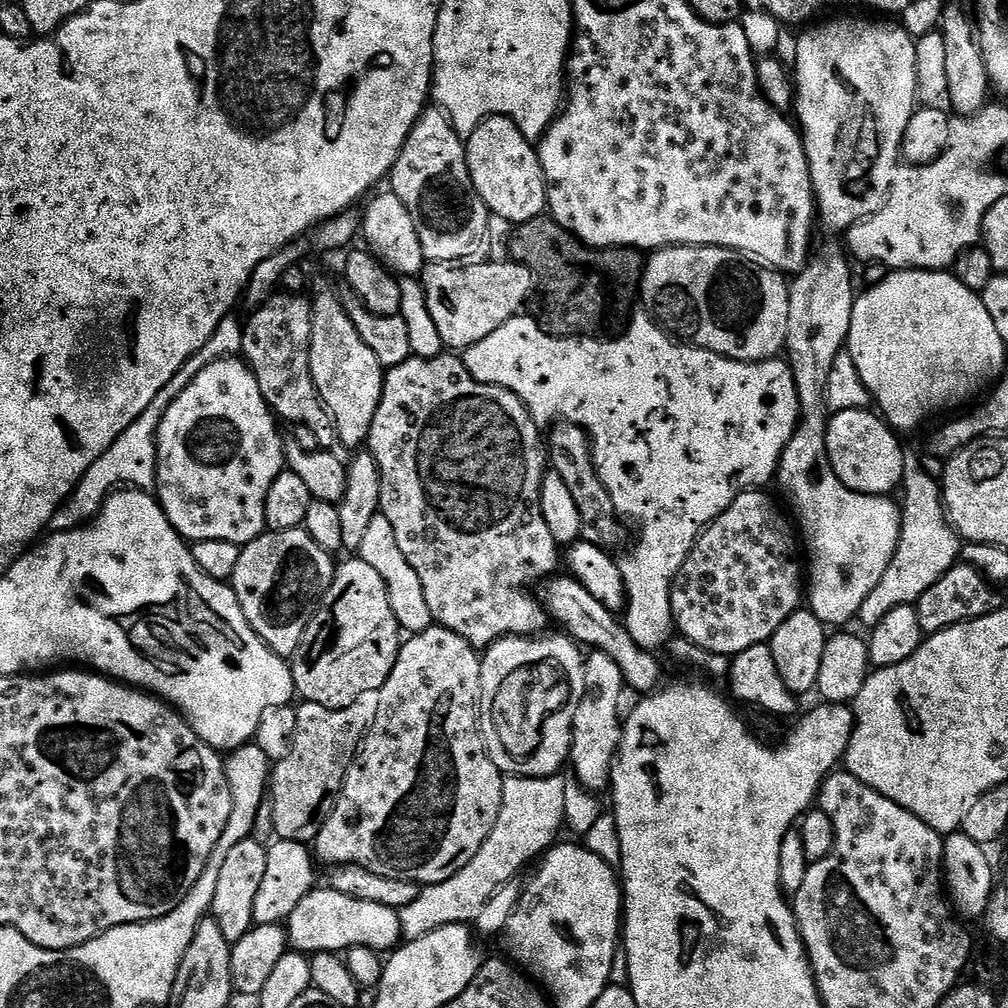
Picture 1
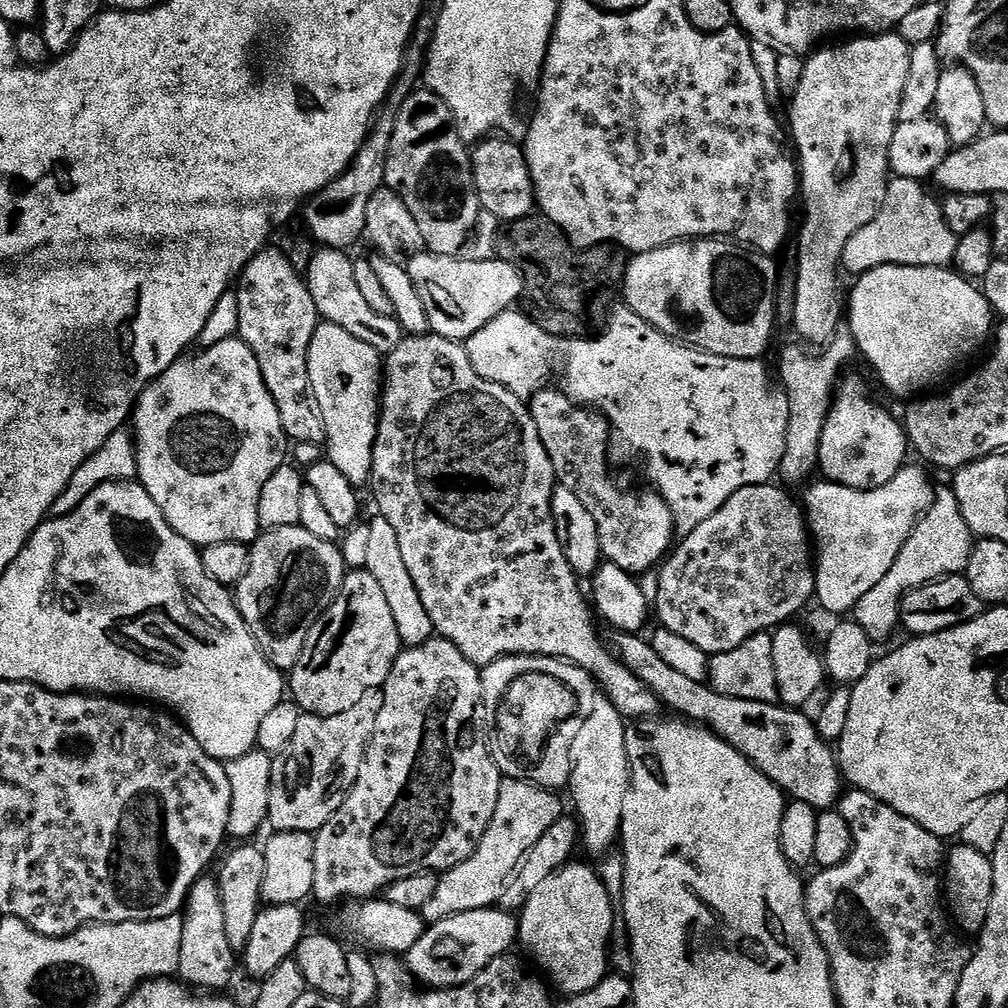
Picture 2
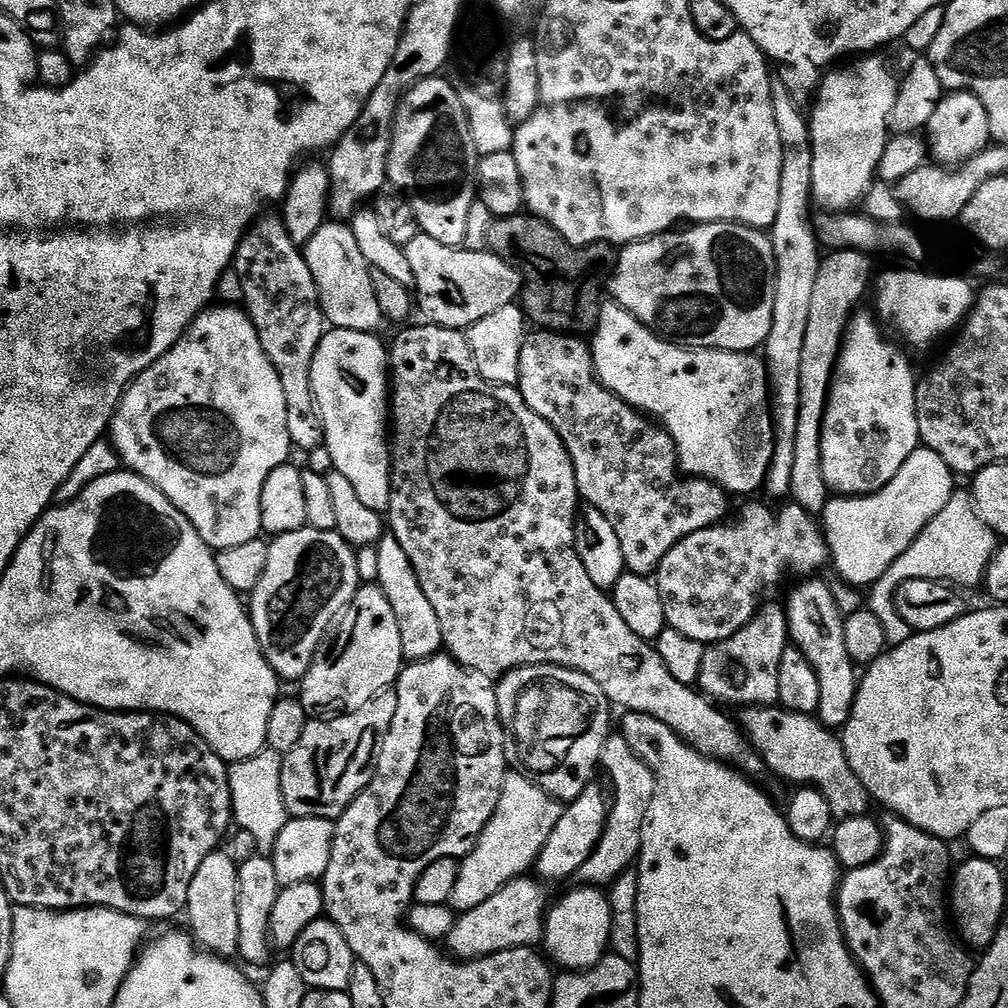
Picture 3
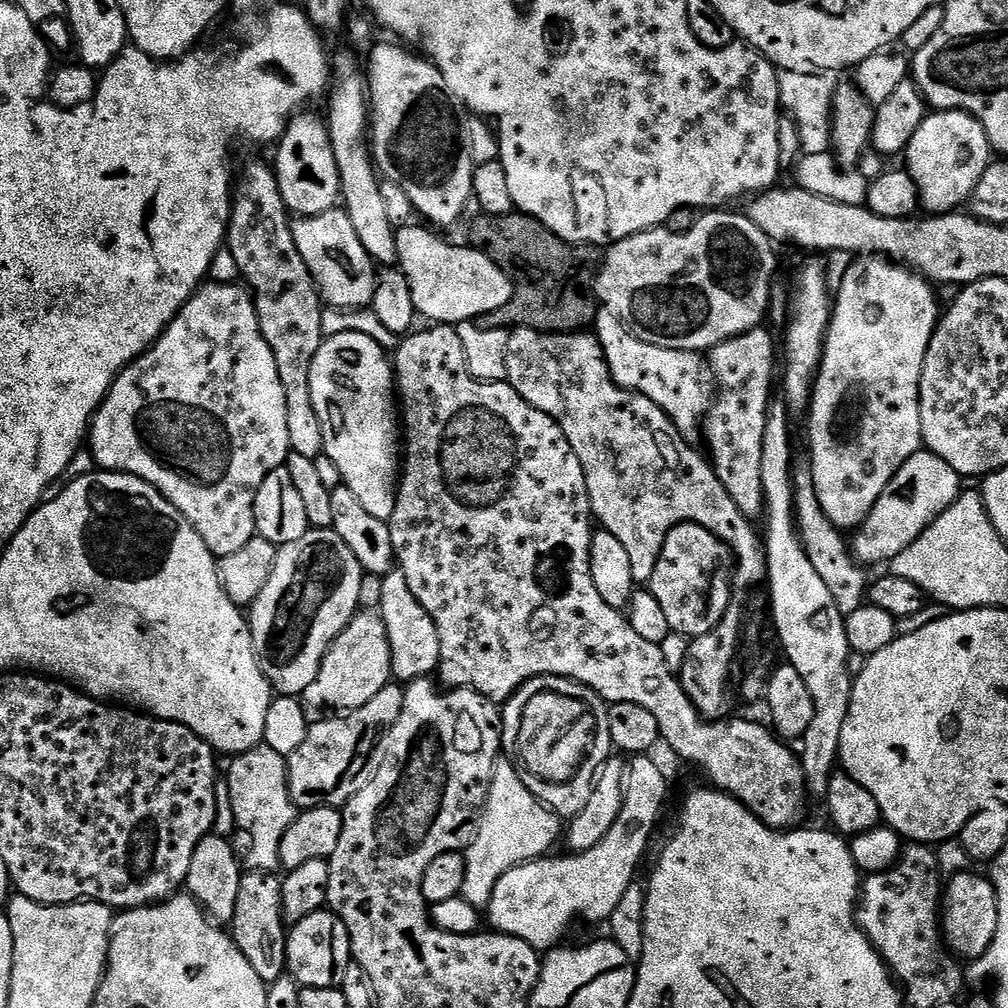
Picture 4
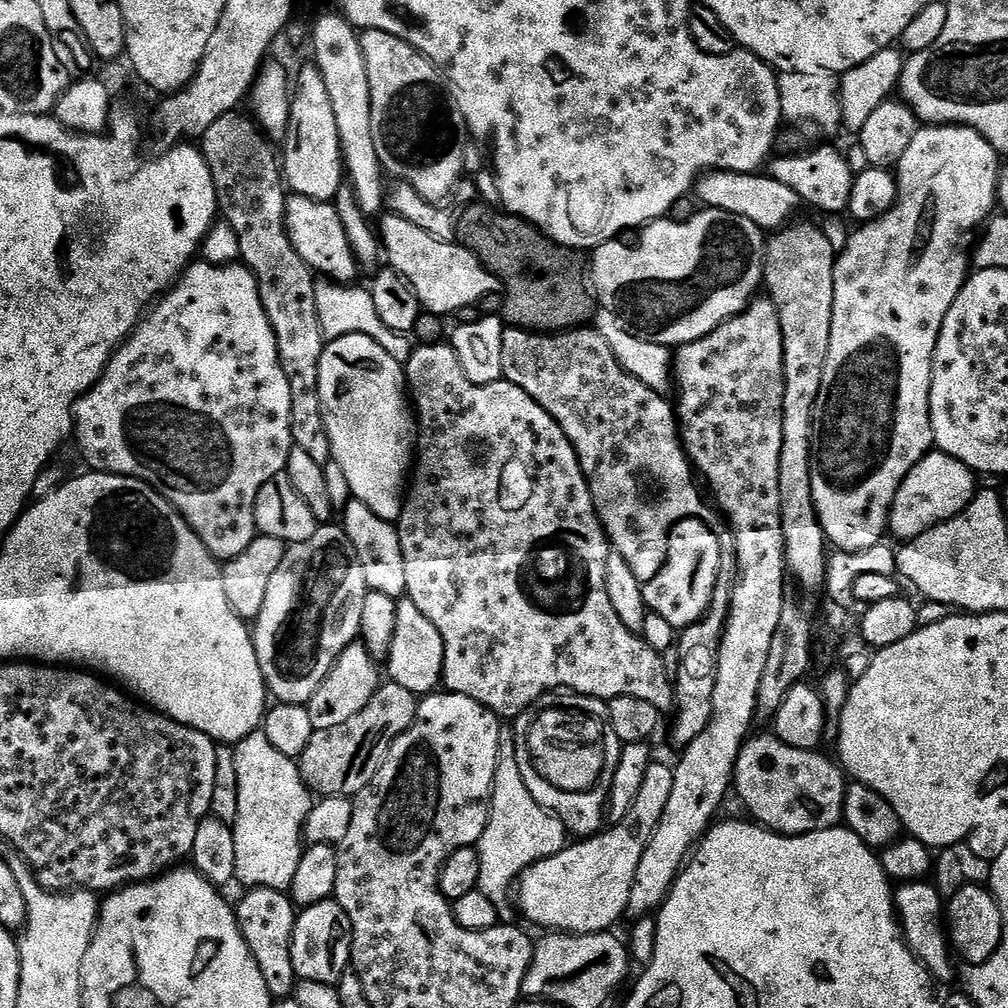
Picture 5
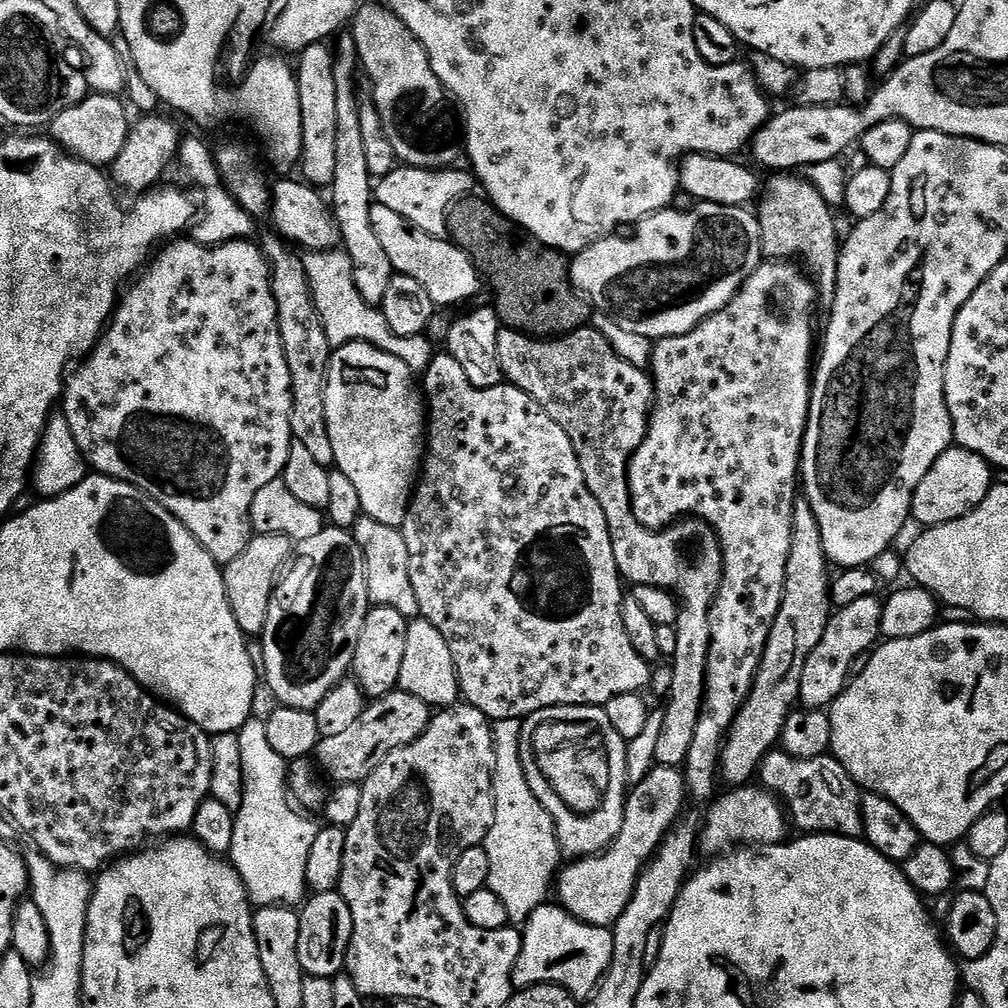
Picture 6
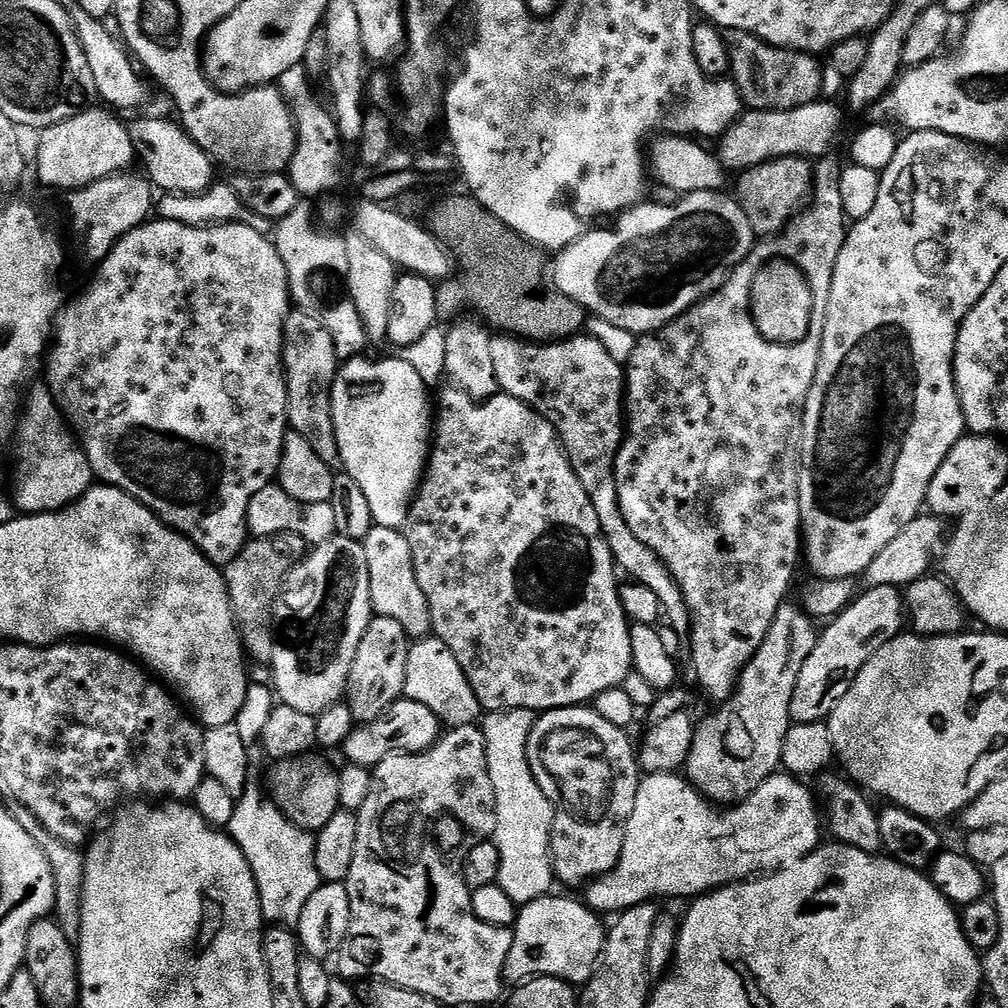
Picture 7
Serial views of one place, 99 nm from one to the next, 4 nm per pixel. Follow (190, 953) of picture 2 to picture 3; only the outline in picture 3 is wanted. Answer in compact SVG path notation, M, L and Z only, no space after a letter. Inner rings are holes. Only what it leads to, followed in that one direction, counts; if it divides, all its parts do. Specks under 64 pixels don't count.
M224 850L211 852L198 866L198 874L190 882L183 915L188 916L190 935L203 951L221 958L232 958L240 951L238 946L238 880L237 861L231 860Z

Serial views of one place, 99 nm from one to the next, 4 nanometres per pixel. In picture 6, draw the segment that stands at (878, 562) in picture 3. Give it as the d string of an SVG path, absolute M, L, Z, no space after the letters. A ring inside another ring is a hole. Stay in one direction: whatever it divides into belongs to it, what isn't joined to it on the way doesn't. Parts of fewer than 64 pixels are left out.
M959 446L947 448L930 466L926 478L918 482L918 490L912 495L911 519L917 520L920 526L935 526L954 522L954 518L962 518L970 510L986 498L994 483L994 469L988 461L978 454Z

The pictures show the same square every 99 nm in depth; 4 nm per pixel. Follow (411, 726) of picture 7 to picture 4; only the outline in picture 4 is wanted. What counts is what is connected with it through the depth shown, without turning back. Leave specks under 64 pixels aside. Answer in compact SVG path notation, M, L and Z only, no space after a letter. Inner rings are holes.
M390 682L366 706L362 706L356 712L349 712L342 716L334 716L330 720L323 720L311 725L306 734L306 742L294 750L292 756L287 757L288 761L288 789L292 794L292 802L297 809L307 810L309 808L329 808L343 809L358 790L362 790L368 785L370 779L370 764L368 759L372 756L372 751L377 751L378 745L385 731L392 727L392 723L402 714L402 702L404 701L404 688L399 683Z

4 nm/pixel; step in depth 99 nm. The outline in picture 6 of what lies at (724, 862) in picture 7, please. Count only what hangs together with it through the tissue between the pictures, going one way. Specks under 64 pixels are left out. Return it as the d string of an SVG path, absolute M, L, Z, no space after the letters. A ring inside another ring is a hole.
M653 767L629 791L624 805L622 830L618 830L612 847L604 849L599 856L582 856L561 867L554 888L555 895L560 895L560 907L590 926L611 928L616 924L634 894L640 871L656 853L656 847L663 842L664 835L685 811L684 800L686 789L683 771L680 768ZM736 786L728 793L717 795L711 801L712 809L708 817L703 817L698 845L701 853L709 852L709 857L715 858L727 854L741 846L767 846L769 844L783 844L789 835L790 820L786 809L771 792L763 787L748 788Z

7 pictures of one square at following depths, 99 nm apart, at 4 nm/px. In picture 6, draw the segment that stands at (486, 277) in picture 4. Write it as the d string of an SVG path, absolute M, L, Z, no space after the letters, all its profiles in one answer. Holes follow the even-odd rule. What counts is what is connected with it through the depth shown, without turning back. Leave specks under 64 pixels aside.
M377 202L372 206L372 221L374 234L382 241L382 250L390 258L393 269L399 275L414 278L430 294L433 305L460 304L468 300L476 291L482 288L482 277L476 271L476 265L468 257L468 253L456 247L451 239L440 239L424 233L418 228L413 228L406 218L396 214L389 207Z

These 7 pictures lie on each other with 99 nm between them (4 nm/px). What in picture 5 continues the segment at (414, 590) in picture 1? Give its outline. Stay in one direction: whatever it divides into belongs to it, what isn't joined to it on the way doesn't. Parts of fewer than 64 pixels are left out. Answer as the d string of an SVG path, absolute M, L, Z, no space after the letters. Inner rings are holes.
M407 598L397 603L395 610L398 626L394 626L394 642L388 651L386 661L386 676L389 681L405 690L410 690L417 698L423 698L439 689L444 675L444 647L442 634L434 630L430 618L414 606L414 602Z

